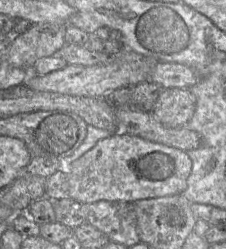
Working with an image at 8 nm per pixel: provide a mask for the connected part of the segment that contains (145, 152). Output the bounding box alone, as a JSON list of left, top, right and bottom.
[64,132,192,204]

